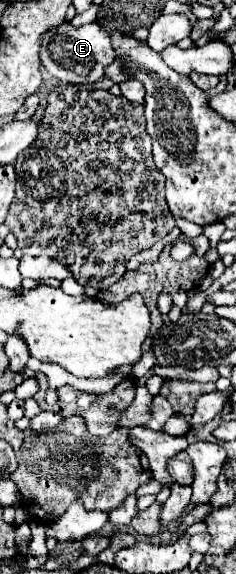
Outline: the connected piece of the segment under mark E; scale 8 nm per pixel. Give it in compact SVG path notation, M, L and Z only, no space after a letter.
M63 22L63 24L47 30L41 36L41 52L39 52L41 64L53 78L57 78L61 82L69 82L73 86L91 86L99 80L103 80L107 66L115 60L113 54L115 52L113 52L109 34L97 22L83 24L79 28L75 28L69 22Z

